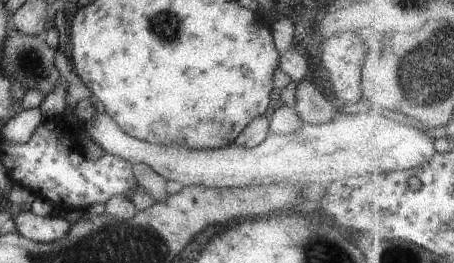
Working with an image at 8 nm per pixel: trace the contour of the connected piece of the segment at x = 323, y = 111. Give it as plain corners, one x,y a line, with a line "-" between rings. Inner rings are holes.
305,80
296,86
294,97
295,104
292,109
301,122
307,124
318,125
329,122
335,112
337,114
339,112
343,114
371,113
365,99
362,98
356,103
335,102
331,96
319,92
315,86
311,86

